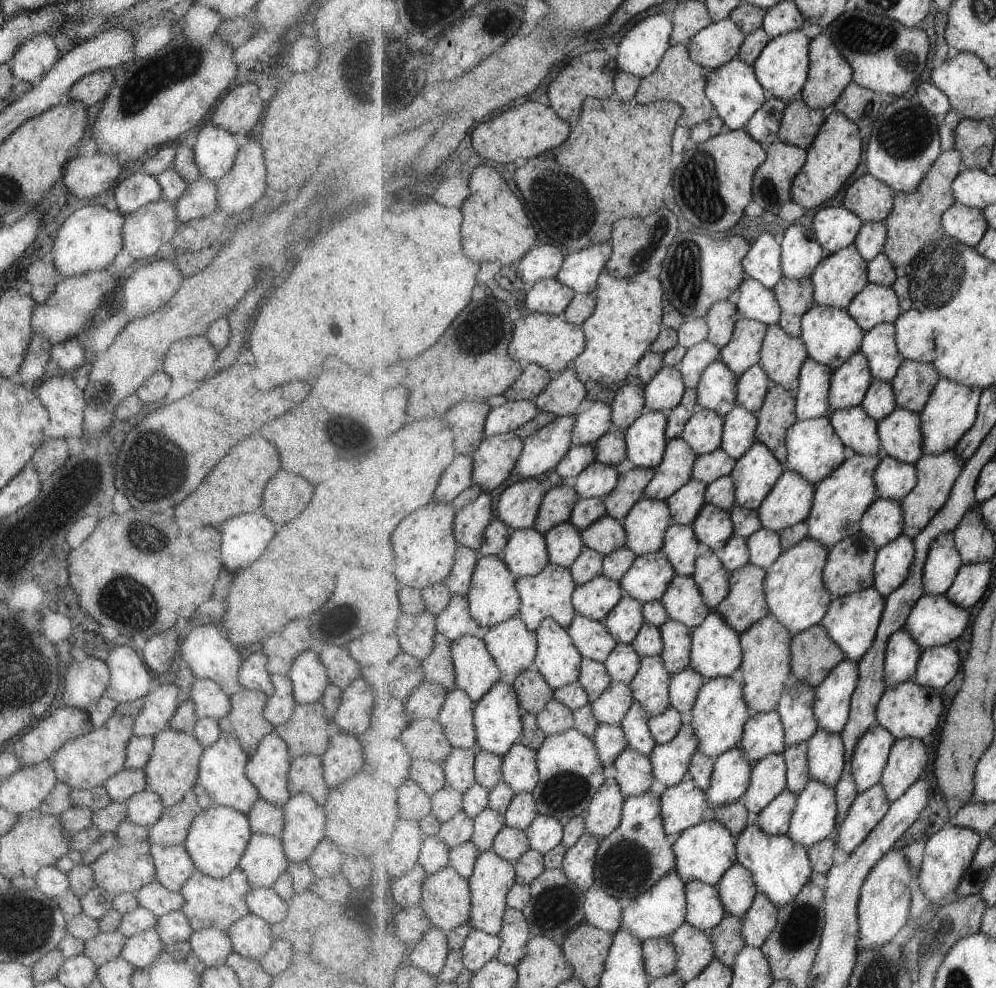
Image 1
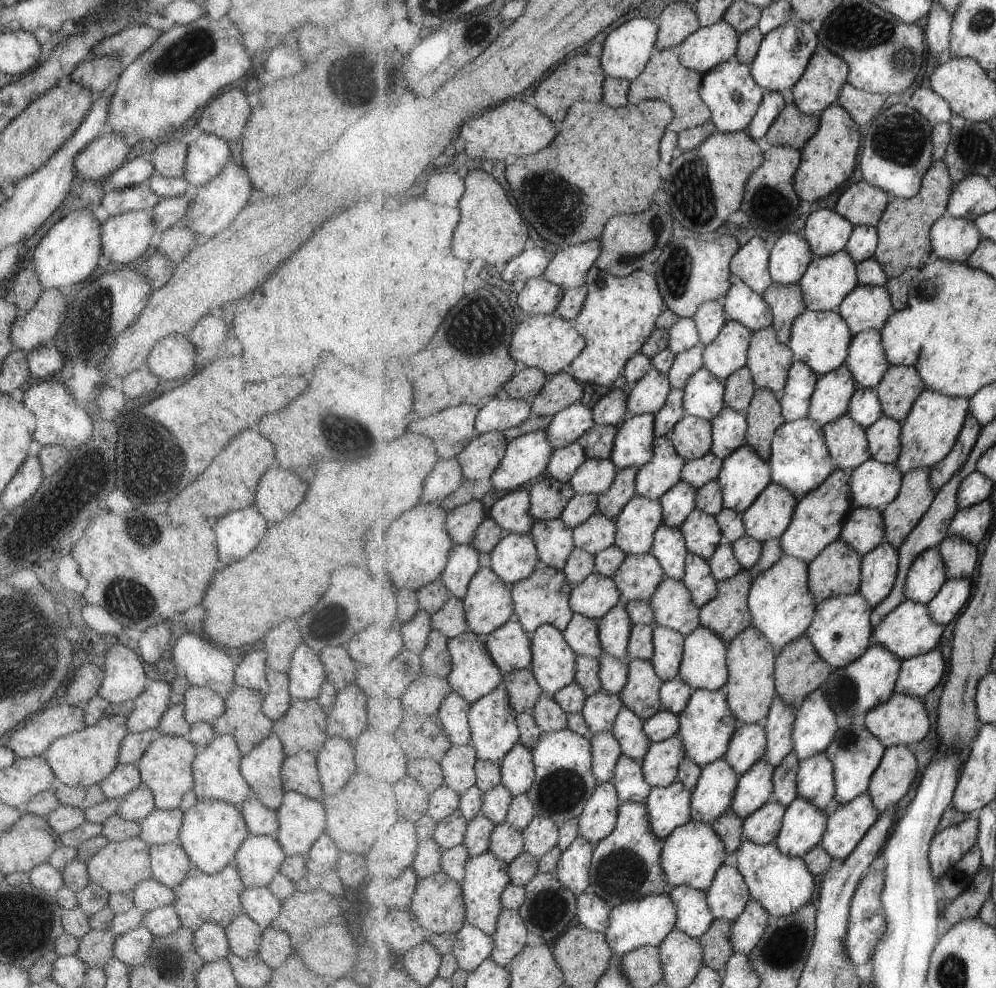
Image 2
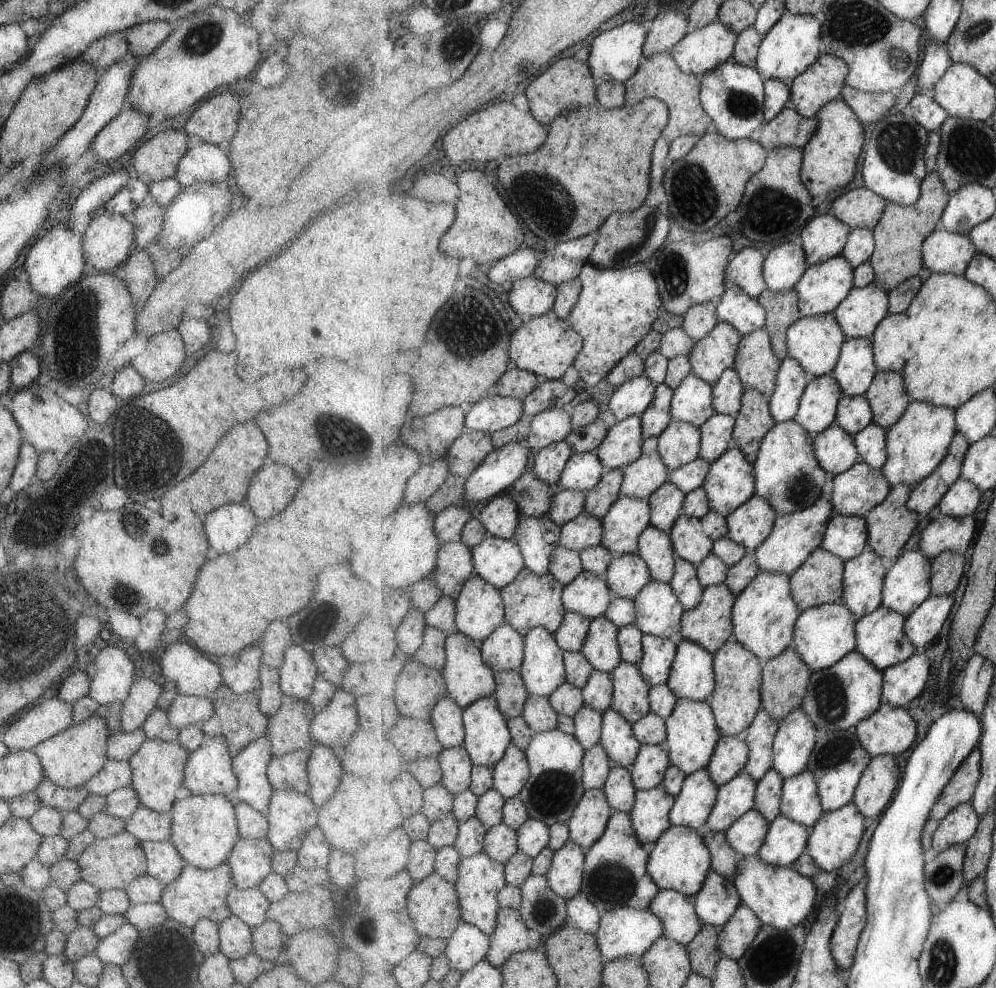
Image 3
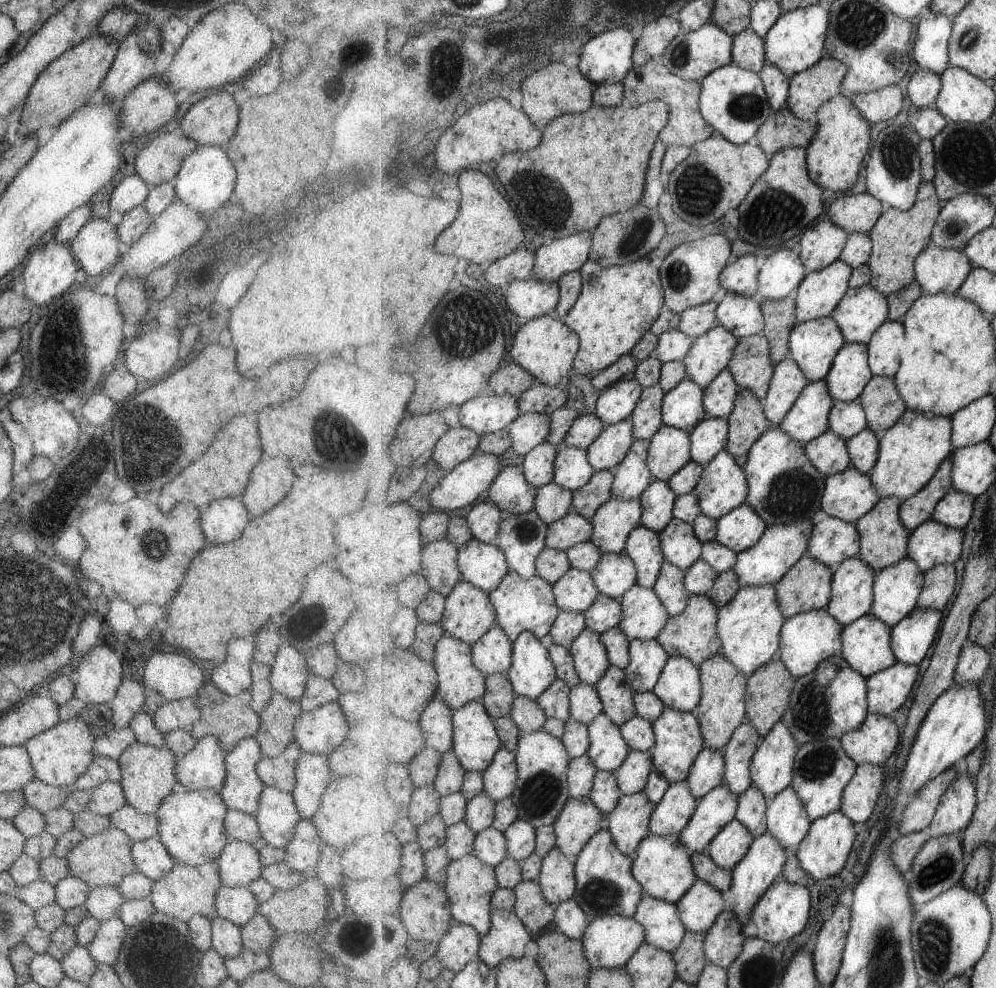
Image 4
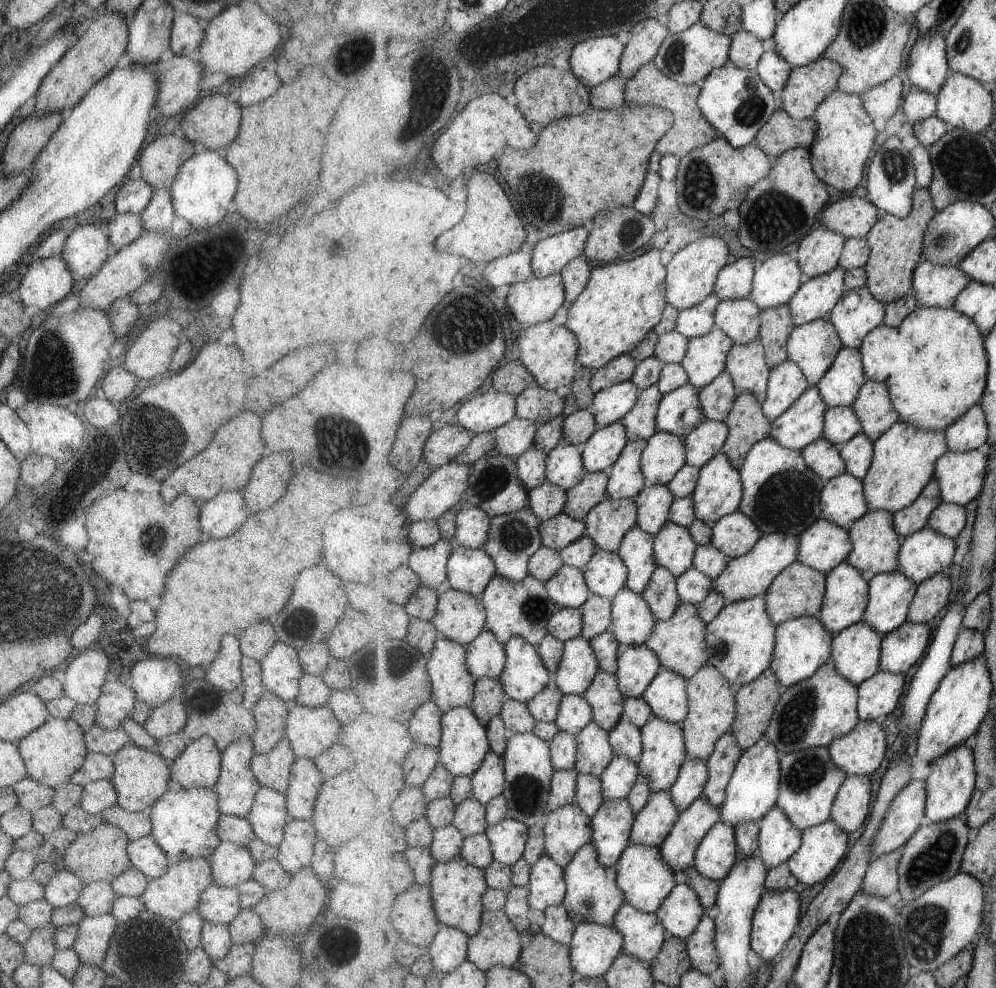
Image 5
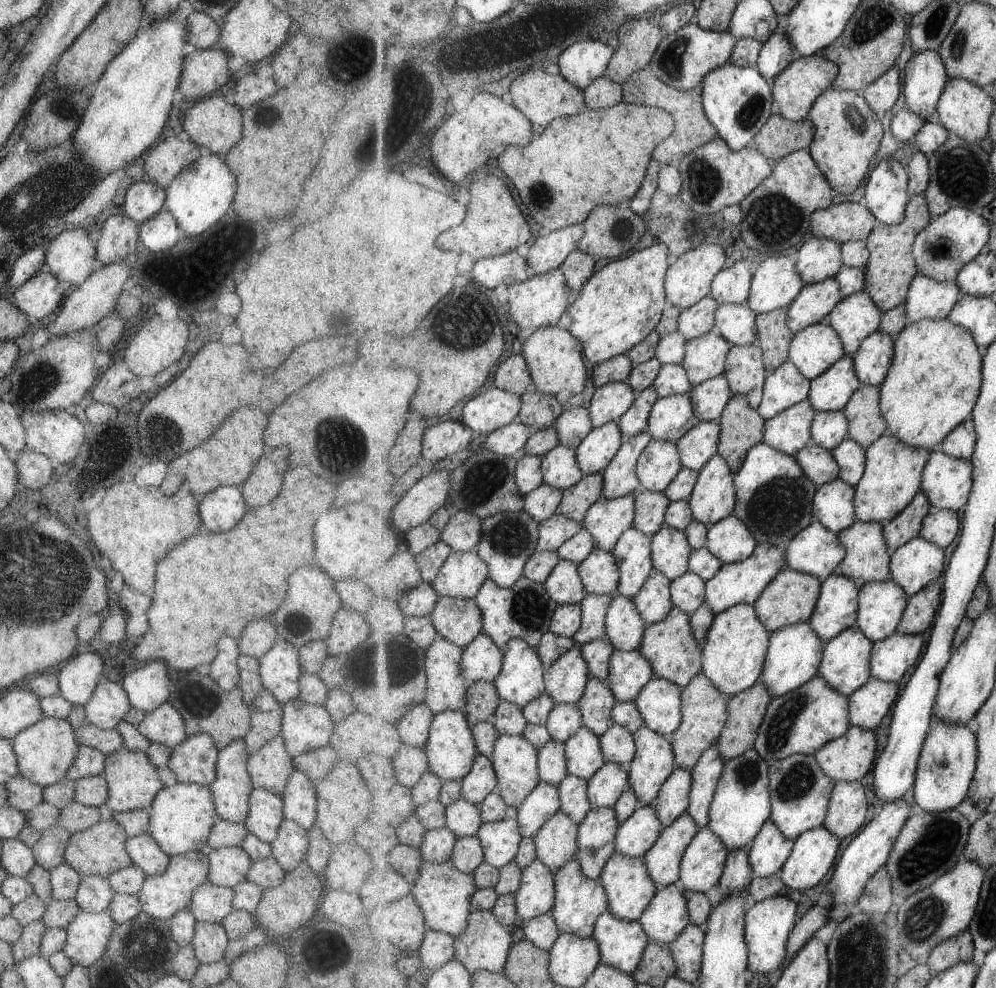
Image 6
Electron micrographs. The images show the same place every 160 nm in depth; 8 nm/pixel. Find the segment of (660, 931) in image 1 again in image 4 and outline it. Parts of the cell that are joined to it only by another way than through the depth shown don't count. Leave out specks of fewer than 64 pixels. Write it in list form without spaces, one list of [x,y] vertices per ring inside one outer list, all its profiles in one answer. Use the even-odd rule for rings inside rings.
[[[605,915],[591,919],[591,924],[586,928],[581,939],[593,968],[616,969],[617,967],[625,967],[637,950],[641,948],[641,945],[645,944],[646,930],[633,917]]]

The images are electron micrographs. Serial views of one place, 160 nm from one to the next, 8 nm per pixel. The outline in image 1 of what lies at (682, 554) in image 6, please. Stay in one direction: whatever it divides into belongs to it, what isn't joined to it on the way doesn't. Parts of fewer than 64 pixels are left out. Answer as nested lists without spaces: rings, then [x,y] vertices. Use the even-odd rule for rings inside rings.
[[[706,504],[693,524],[701,548],[709,547],[715,552],[725,548],[736,530],[730,511]]]

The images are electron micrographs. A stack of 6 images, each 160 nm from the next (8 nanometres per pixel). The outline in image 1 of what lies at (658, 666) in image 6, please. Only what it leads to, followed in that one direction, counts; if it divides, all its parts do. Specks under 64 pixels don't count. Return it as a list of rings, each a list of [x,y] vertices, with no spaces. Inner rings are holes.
[[[749,562],[747,566],[734,570],[731,578],[729,596],[723,602],[720,602],[715,609],[726,618],[731,626],[735,627],[740,633],[744,633],[770,614],[765,588],[768,570]]]

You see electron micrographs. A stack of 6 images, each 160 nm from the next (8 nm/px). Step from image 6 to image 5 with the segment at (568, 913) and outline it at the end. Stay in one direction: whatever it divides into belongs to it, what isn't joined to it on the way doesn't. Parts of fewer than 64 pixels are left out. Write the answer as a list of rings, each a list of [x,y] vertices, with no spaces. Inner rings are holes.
[[[593,842],[581,847],[581,850],[573,857],[571,864],[564,868],[564,875],[568,889],[563,904],[575,924],[578,926],[588,922],[597,923],[603,927],[613,927],[616,914],[628,900],[625,891],[618,883],[617,868],[605,866],[600,861],[600,854]]]

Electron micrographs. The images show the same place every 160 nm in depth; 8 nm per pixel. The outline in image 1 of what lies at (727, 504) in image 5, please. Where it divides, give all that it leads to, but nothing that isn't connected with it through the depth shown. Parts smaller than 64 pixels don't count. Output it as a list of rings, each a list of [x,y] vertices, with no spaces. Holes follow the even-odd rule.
[[[757,440],[731,475],[735,479],[736,504],[758,511],[786,471],[777,455],[765,443]]]

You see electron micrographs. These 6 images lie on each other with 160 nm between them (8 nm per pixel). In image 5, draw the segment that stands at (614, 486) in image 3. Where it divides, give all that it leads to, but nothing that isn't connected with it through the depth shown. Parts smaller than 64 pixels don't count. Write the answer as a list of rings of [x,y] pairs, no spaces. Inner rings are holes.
[[[608,470],[588,473],[583,481],[568,490],[568,504],[565,505],[564,512],[571,518],[584,521],[597,505],[610,497],[609,479]]]

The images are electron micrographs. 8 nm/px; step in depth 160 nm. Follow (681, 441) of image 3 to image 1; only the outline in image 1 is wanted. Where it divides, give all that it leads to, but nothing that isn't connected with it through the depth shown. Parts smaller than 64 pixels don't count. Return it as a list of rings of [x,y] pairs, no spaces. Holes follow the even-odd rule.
[[[700,408],[685,427],[683,437],[699,455],[721,449],[724,442],[725,417],[717,411]]]

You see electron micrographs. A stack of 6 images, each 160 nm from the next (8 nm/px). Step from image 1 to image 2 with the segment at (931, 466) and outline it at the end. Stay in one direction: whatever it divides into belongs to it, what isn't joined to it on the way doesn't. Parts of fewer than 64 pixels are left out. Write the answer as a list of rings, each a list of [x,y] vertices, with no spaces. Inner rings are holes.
[[[931,467],[906,472],[899,496],[883,511],[886,540],[897,548],[903,545],[932,508],[937,493],[932,485]]]

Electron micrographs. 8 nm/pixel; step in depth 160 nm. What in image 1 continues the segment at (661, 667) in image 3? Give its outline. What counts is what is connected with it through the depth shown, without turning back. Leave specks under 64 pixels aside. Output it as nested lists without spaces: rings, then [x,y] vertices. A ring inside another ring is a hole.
[[[669,619],[660,626],[664,640],[662,657],[672,675],[690,666],[692,661],[692,630],[684,622]]]

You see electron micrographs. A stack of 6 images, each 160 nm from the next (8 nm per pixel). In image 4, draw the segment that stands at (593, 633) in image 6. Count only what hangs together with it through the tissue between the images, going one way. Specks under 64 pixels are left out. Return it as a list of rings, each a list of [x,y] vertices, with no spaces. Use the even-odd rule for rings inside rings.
[[[600,594],[591,609],[585,612],[588,628],[603,634],[619,627],[623,620],[622,604],[618,599]]]

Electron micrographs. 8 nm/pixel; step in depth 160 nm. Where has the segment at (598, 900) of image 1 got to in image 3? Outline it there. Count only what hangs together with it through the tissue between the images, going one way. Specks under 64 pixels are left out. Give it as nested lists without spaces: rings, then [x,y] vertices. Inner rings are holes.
[[[583,892],[568,899],[568,925],[575,926],[586,933],[596,934],[599,930],[603,912]]]

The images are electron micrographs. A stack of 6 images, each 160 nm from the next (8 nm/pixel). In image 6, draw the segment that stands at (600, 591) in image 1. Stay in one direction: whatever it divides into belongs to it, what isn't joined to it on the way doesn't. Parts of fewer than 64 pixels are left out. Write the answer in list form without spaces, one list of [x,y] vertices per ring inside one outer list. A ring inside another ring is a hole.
[[[562,560],[544,585],[558,605],[580,605],[589,593],[581,580],[580,567],[571,561]]]

